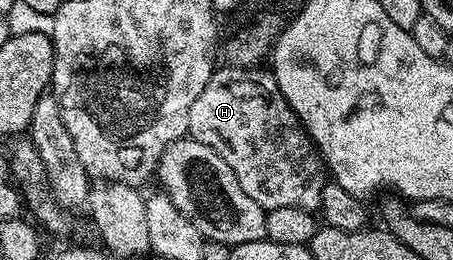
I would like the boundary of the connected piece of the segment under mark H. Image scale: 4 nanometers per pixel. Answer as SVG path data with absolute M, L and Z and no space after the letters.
M227 65L212 71L206 88L190 107L188 134L206 148L214 148L230 164L230 172L238 176L242 192L266 212L294 206L317 211L326 167L312 137L304 131L267 69Z

